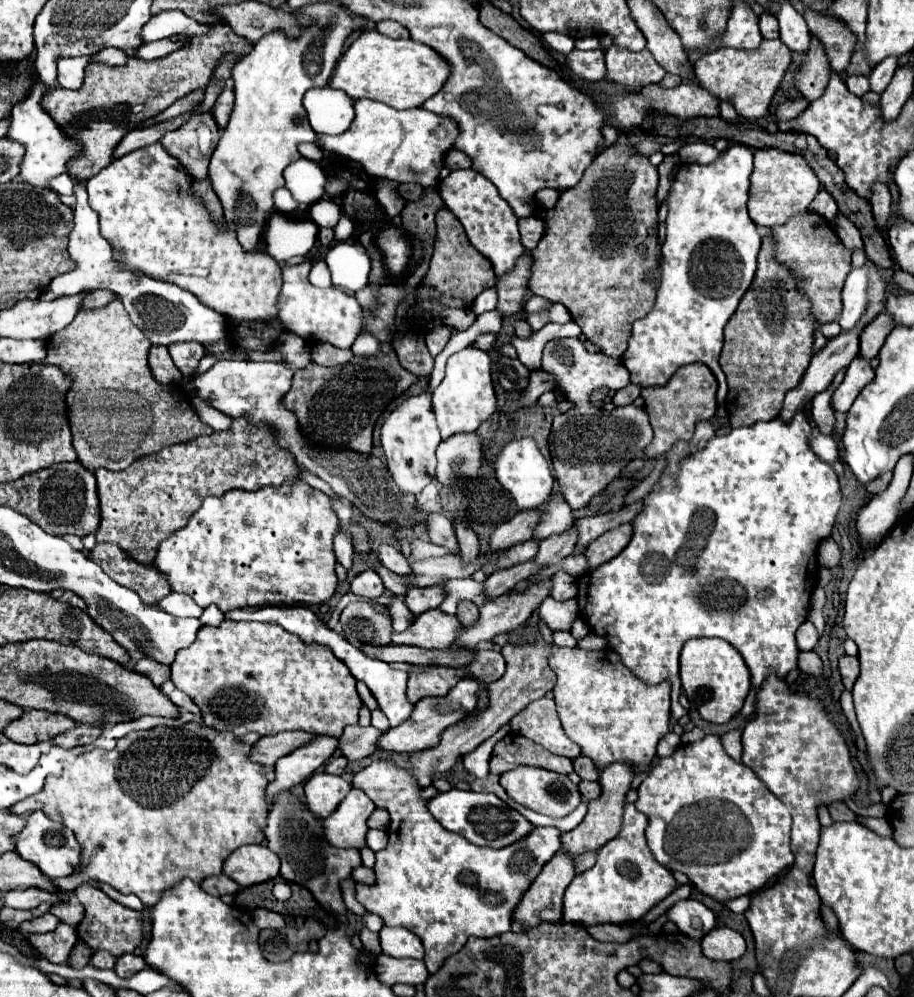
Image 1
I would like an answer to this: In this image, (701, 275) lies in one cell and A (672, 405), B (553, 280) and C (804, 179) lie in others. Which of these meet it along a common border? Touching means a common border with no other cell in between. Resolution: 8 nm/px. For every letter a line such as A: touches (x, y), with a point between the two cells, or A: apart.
A: touches (680, 367)
B: touches (648, 311)
C: touches (748, 193)

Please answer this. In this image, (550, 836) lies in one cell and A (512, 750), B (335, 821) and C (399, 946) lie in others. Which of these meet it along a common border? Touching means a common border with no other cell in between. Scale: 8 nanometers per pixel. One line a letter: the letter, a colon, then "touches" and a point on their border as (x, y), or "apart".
A: apart
B: touches (366, 795)
C: touches (413, 933)

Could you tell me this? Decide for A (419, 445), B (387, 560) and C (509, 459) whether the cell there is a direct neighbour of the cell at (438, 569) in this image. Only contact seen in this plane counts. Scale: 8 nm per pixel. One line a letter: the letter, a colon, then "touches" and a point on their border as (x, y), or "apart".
A: apart
B: touches (409, 569)
C: apart

